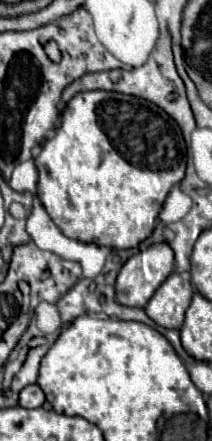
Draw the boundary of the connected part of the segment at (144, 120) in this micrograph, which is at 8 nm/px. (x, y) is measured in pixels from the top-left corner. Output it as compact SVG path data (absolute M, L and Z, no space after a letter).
M94 90L80 92L66 104L56 136L44 142L34 162L38 168L36 194L62 234L120 250L136 248L152 234L170 188L184 178L186 144L178 124L156 104L120 92Z

